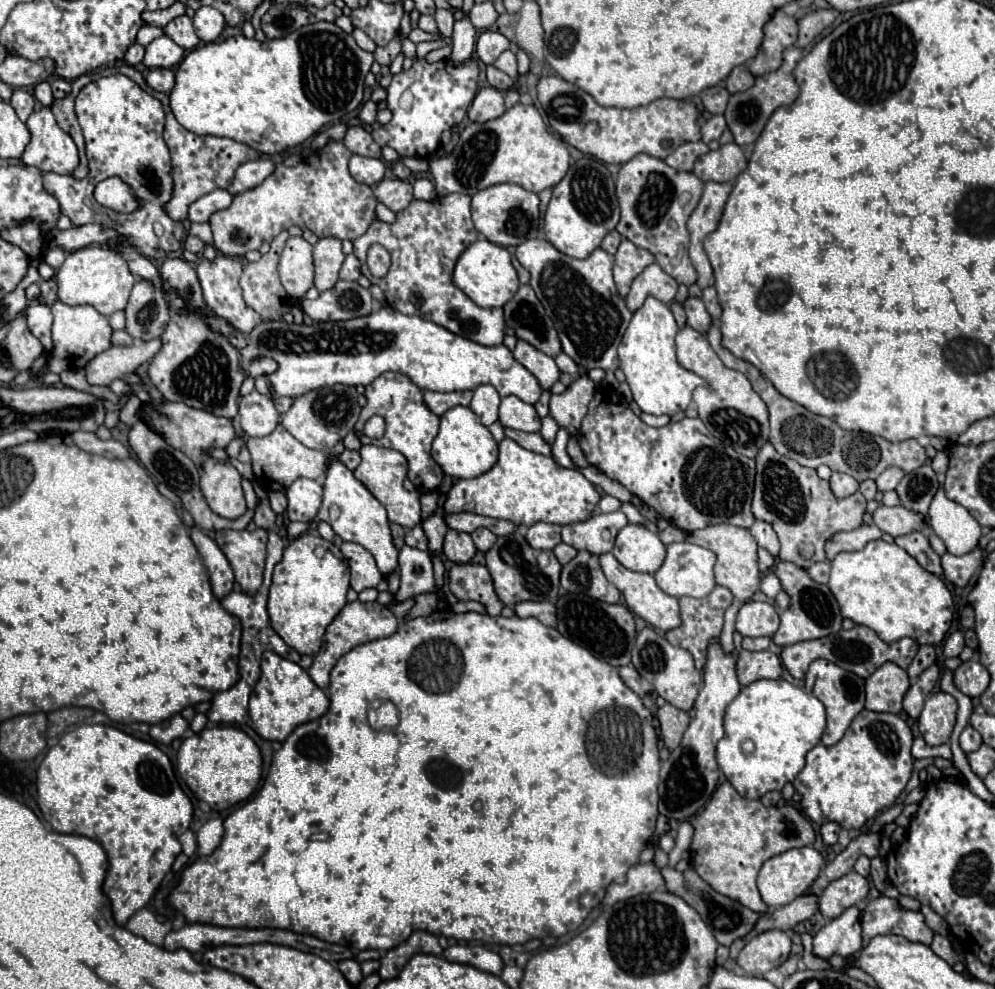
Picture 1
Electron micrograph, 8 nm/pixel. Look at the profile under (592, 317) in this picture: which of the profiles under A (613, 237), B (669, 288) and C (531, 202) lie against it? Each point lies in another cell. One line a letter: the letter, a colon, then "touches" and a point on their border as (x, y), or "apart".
A: touches (606, 251)
B: touches (627, 306)
C: touches (525, 240)

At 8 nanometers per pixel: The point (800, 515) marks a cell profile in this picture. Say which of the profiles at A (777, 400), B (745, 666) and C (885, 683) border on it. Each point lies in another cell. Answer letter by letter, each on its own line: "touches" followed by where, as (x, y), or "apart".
A: touches (789, 457)
B: apart
C: apart

